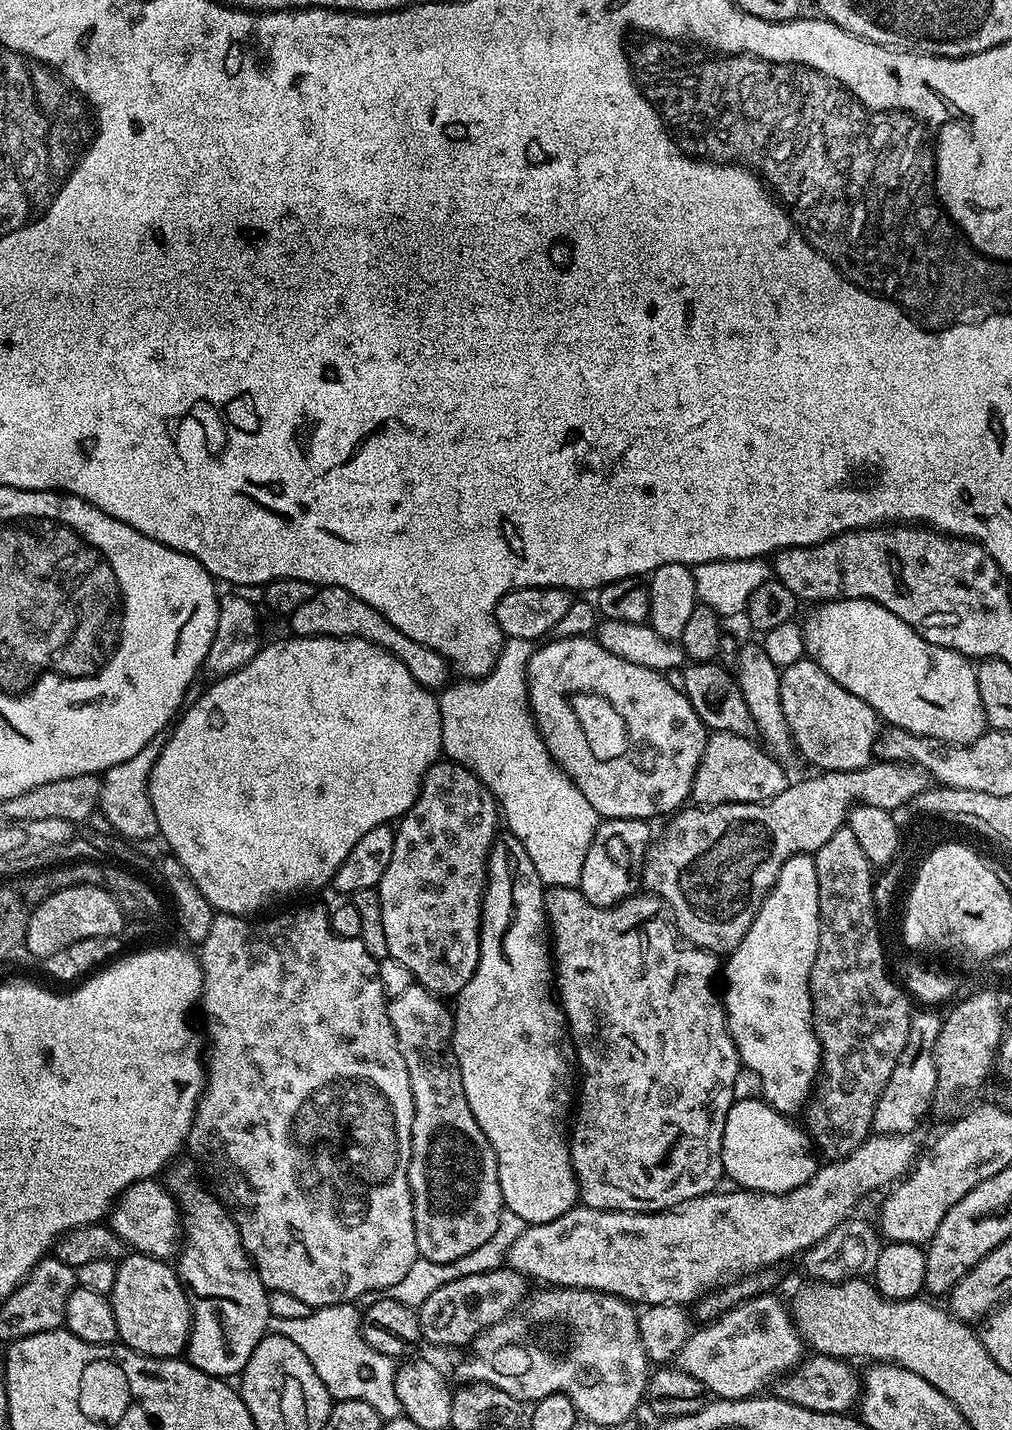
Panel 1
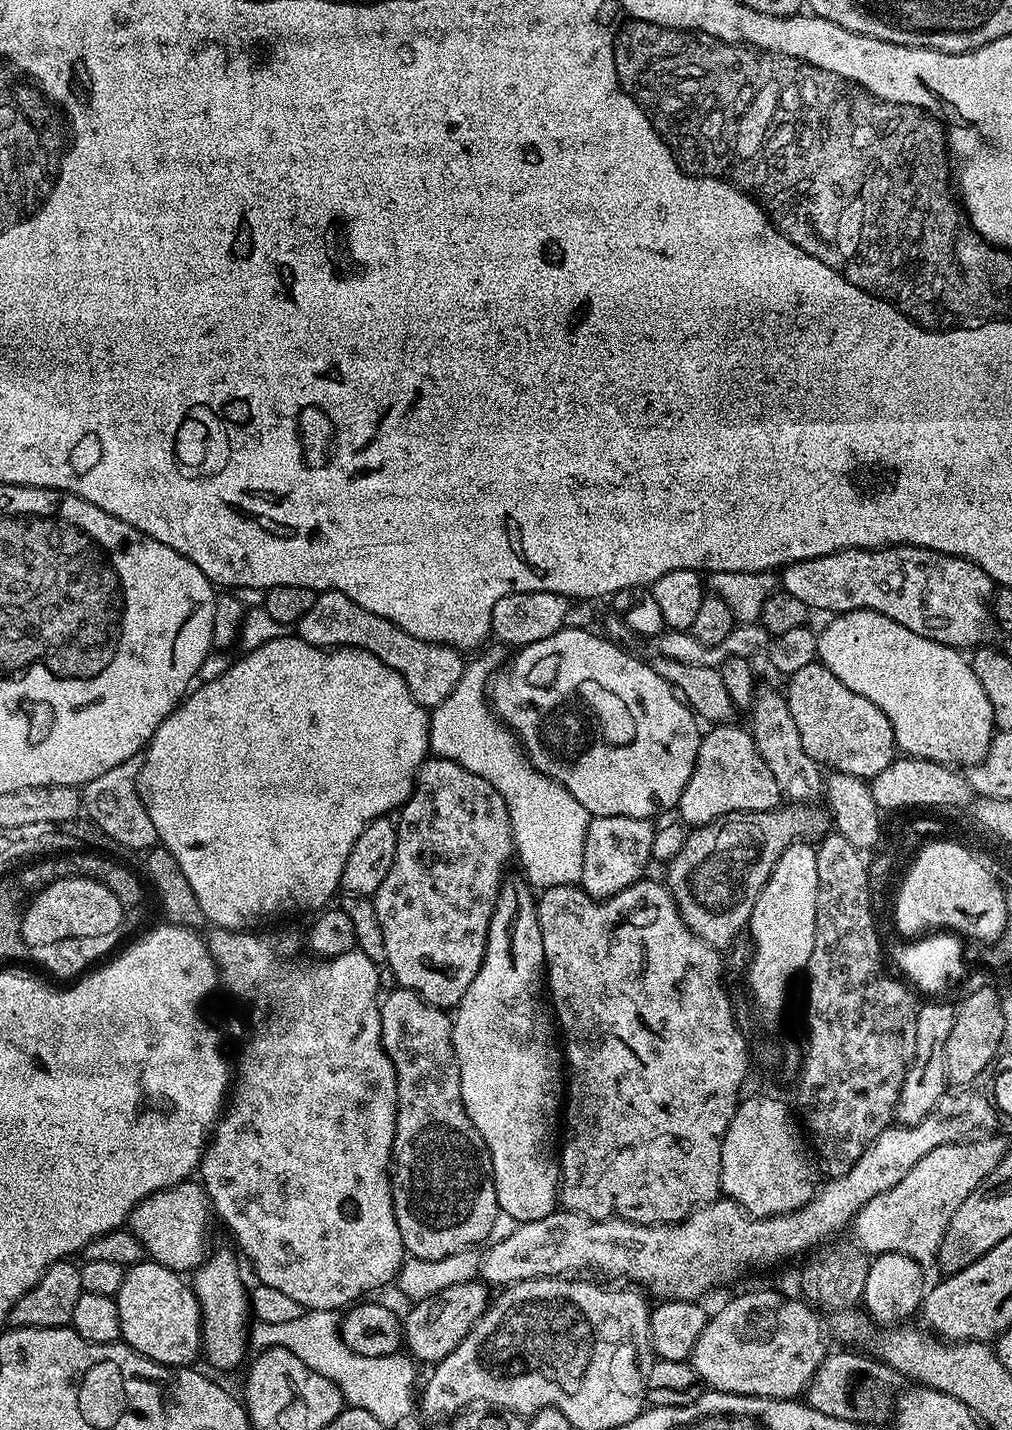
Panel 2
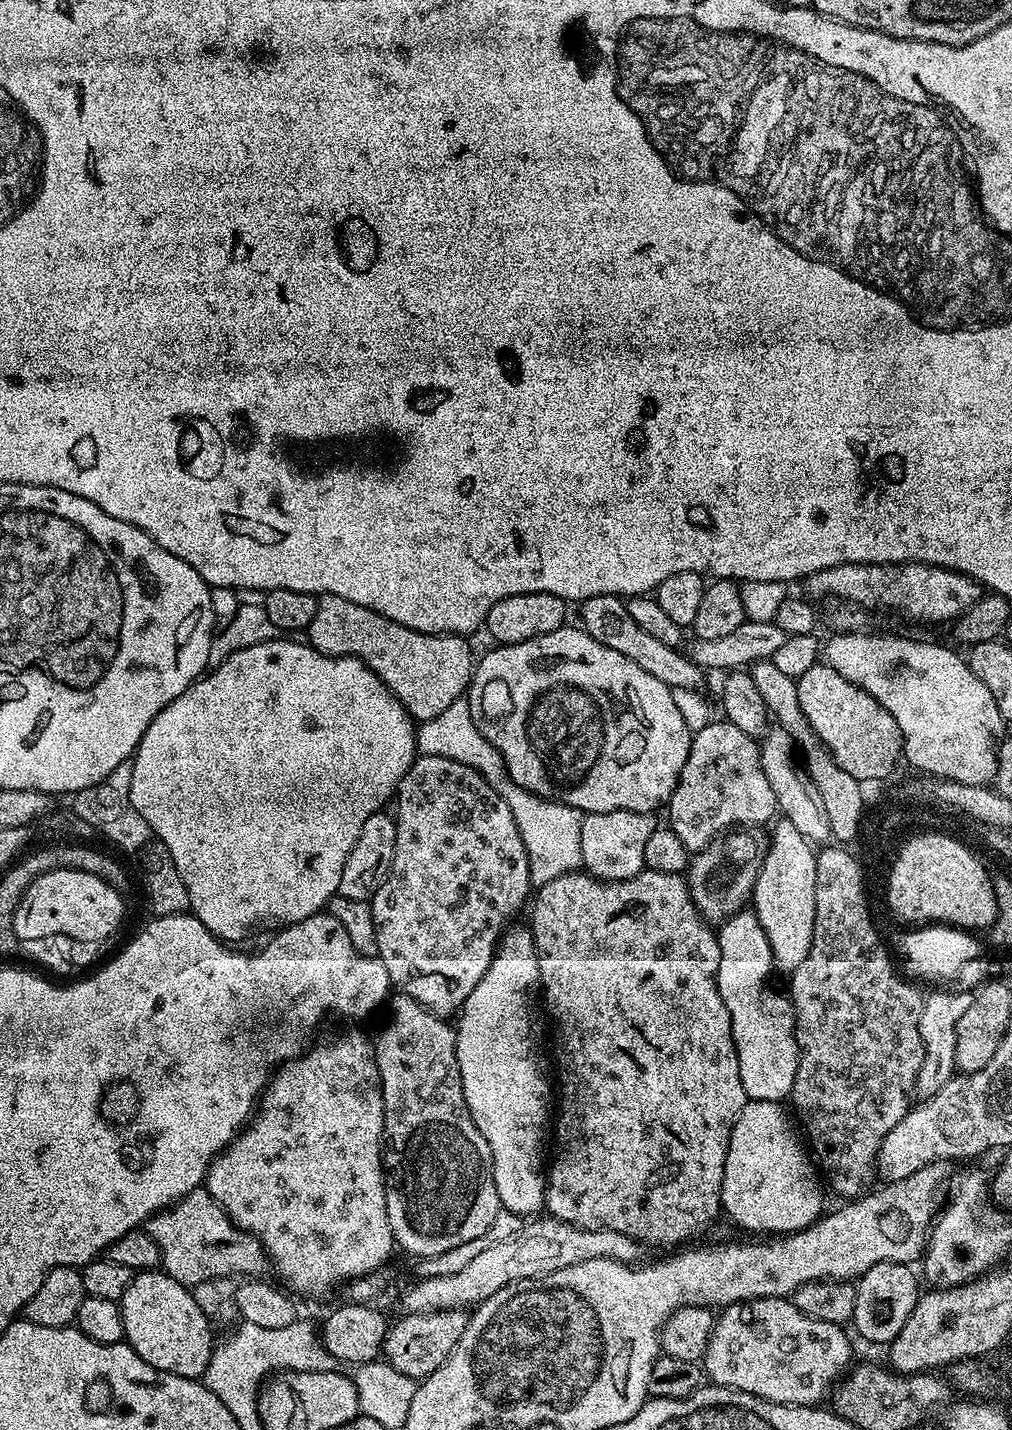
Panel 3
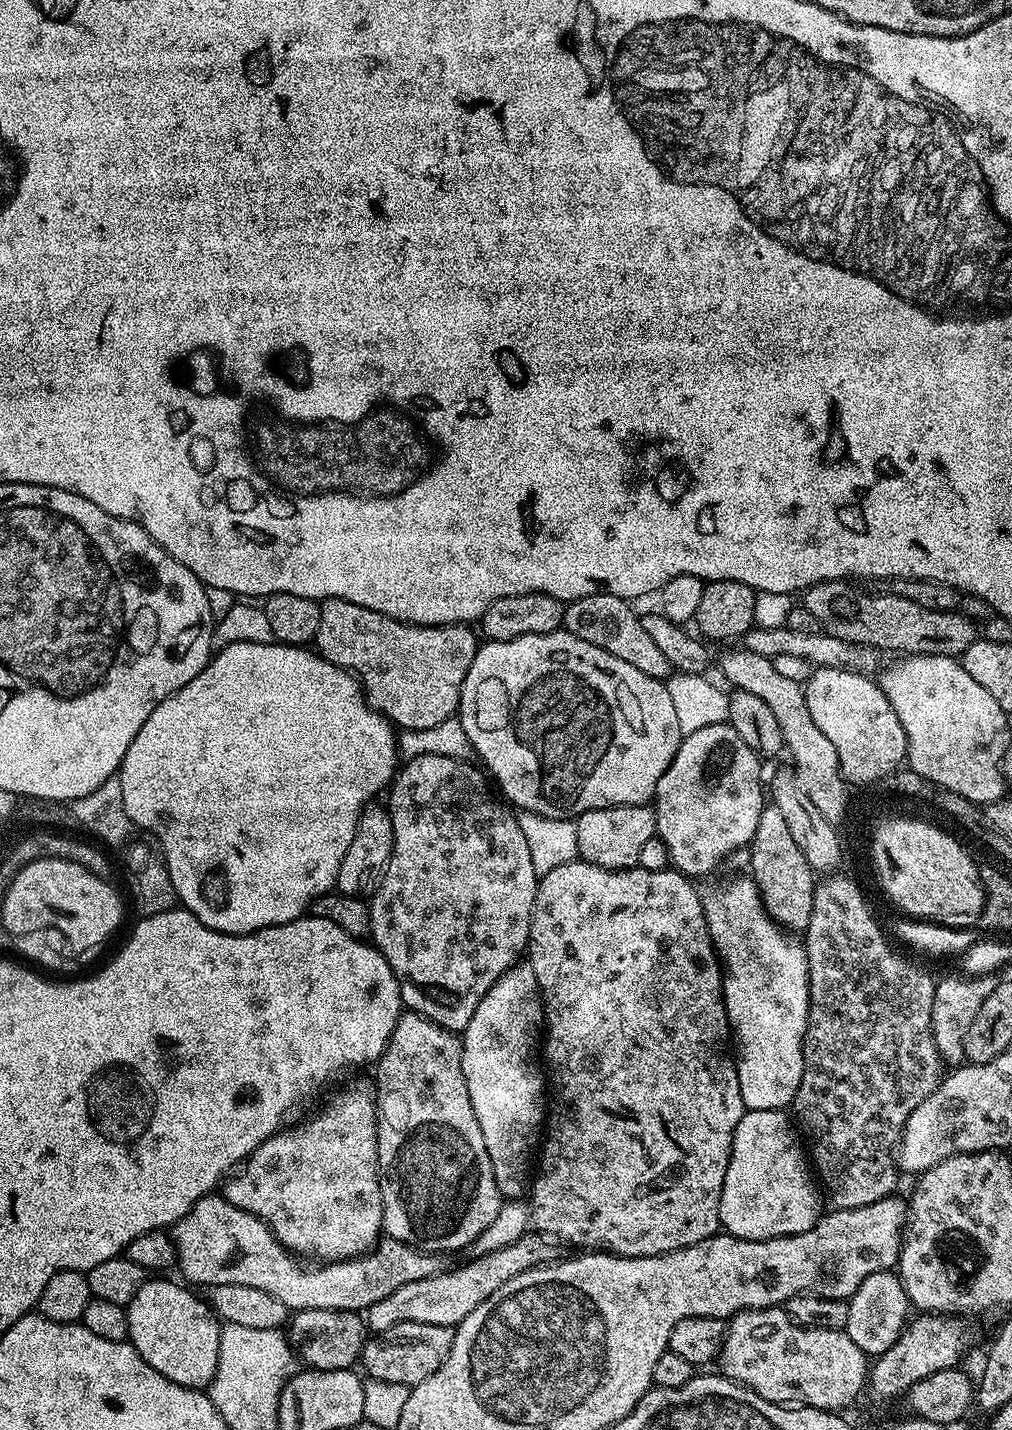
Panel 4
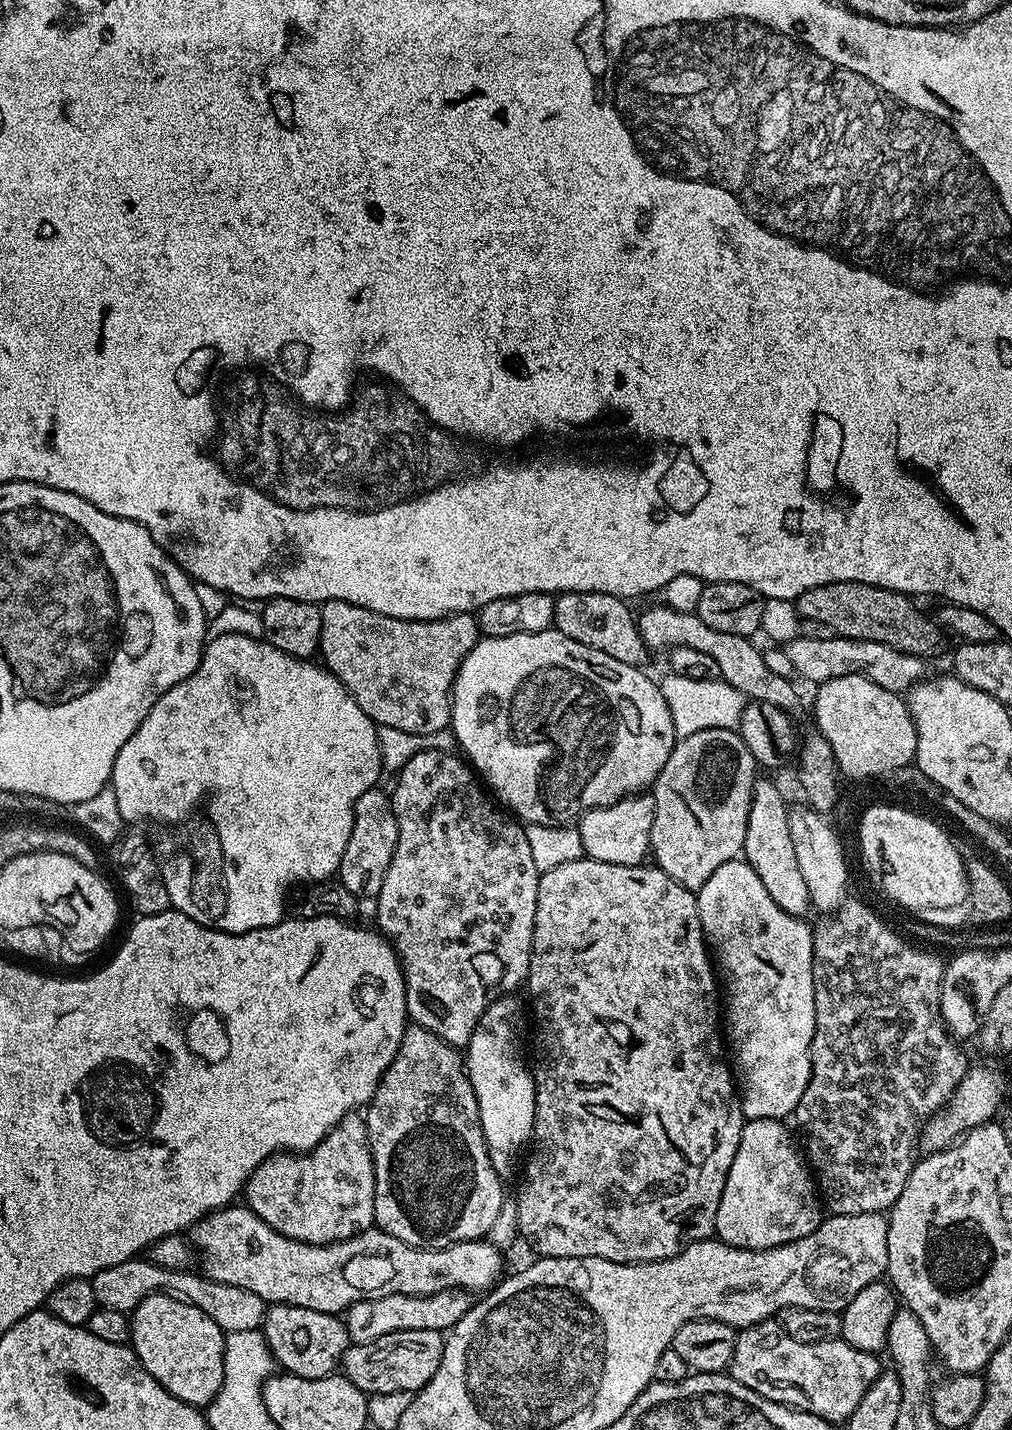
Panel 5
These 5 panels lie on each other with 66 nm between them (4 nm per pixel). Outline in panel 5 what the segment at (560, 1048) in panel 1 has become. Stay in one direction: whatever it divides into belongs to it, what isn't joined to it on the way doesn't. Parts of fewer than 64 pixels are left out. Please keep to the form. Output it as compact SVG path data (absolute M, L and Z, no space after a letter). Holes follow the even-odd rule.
M504 994L488 1005L478 1026L474 1026L474 1034L470 1034L466 1049L466 1071L470 1086L474 1086L474 1094L478 1098L482 1134L488 1147L490 1162L502 1178L508 1178L515 1172L517 1175L518 1161L532 1139L536 1113L536 1083L529 1061L520 1057L520 1036L516 1033L516 1023L520 1020L520 1004L516 998L515 995Z

